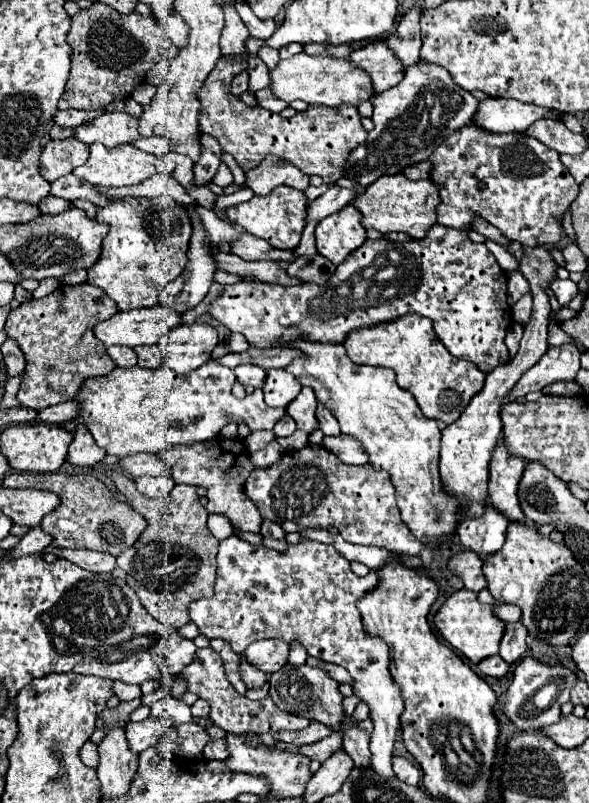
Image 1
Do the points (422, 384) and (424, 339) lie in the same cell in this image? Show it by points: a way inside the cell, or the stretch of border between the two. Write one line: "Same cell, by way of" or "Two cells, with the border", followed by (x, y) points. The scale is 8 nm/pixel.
Same cell, by way of (423, 363)

